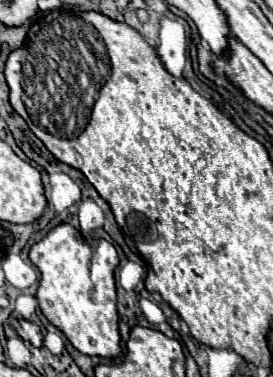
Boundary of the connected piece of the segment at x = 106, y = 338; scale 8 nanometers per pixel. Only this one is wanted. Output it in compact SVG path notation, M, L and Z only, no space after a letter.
M62 223L32 245L30 261L40 269L36 299L42 315L58 327L80 353L110 359L120 357L122 343L114 285L114 269L118 265L116 247L106 239L86 241L72 225Z

